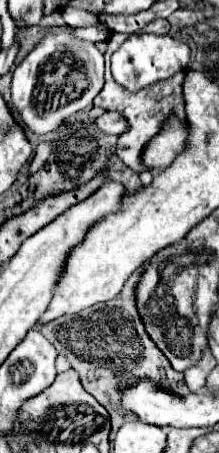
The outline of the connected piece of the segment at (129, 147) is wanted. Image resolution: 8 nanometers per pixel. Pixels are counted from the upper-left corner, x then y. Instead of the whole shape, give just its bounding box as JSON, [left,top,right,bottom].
[95,33,185,174]

